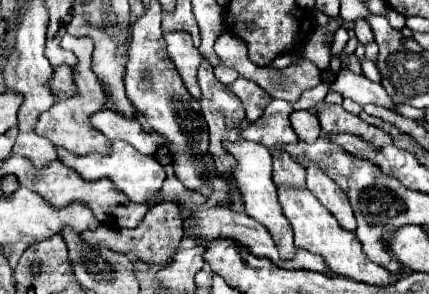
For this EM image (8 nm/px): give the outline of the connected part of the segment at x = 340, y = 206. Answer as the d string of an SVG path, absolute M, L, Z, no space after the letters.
M309 167L307 169L307 189L319 199L319 203L323 207L327 207L329 213L333 213L333 217L339 221L339 225L343 229L347 229L347 231L355 231L357 229L349 199L335 185L335 181L325 175L323 169L317 169L317 167Z

